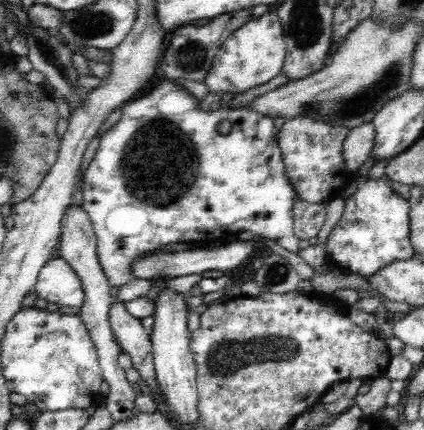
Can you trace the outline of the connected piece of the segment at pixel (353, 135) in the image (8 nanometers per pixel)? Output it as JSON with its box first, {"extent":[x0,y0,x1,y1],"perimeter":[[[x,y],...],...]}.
{"extent":[342,122,374,171],"perimeter":[[[372,122],[348,131],[342,141],[342,162],[346,171],[357,171],[363,167],[366,157],[374,145],[374,126]]]}

